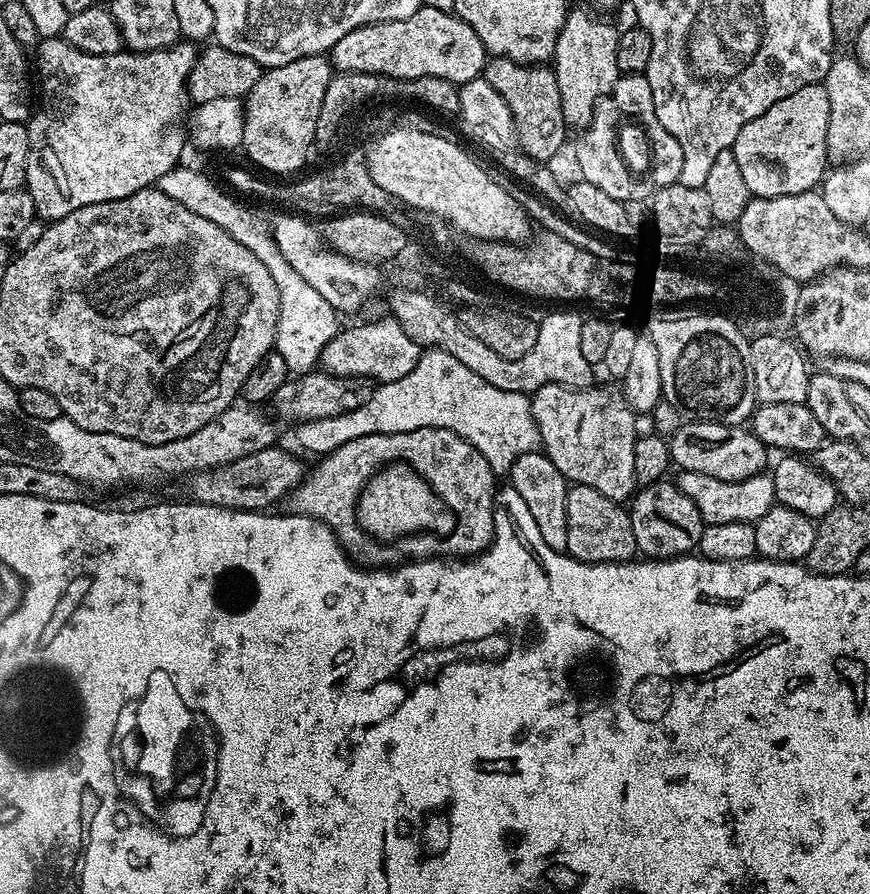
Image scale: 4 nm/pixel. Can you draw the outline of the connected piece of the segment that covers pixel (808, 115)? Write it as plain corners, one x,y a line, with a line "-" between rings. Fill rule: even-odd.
823,83
794,90
794,94
774,102
766,114
758,114
754,122
746,122
738,130
738,138
730,150
738,158
742,178
746,178
753,197
778,198
813,191
823,181
830,164
826,150
828,126
830,98
826,98

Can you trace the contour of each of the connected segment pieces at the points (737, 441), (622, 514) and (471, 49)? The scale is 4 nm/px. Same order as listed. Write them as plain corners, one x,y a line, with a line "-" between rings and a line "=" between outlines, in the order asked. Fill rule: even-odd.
692,420
681,423
670,438
672,464
677,469
698,474
710,474
710,478
722,478
722,482
742,482
765,471
764,463
770,450
747,427
738,424
719,424
713,420
=
572,484
566,498
566,546
568,555
583,564
625,564
637,555
631,511
594,486
=
427,6
420,8
410,18
383,20
366,26
358,26
358,30
350,30
346,38
338,38
338,42
330,49
332,67
337,73
361,72
362,74
382,74
399,80
410,78
446,78
454,85
465,84
482,75
485,64
490,57
482,46
482,38
466,26
455,12
443,12

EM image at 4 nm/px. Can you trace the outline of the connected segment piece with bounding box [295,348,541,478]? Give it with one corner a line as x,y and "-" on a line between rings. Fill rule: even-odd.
437,348
421,351
418,362
414,366
414,370
410,370
410,374
406,374
406,378
398,378
398,382
386,382
379,386
373,387
372,396
362,406
358,406
358,410
350,410
350,414
338,414
334,418
318,418
317,420
305,420
297,423
296,428
296,444
297,449
305,448
308,452
317,452
317,457
323,458
328,453
338,450
338,446
342,446
346,442
354,442
356,438
366,438
376,434
402,434
403,432
413,432
414,430
422,430
423,428
441,428
442,430
450,430
454,434
458,434
466,442
470,442
470,446
474,446
478,450
478,454
482,454
482,458
486,458
486,462
490,462
493,473
497,477
507,477
512,471
514,462
518,458
522,458
522,454
537,451
541,447
540,435
538,434
538,426
532,417
532,401
523,392
511,392
510,390
498,390
498,386
490,386
490,382
485,382
482,378
478,378
478,374
474,374
474,370
462,366
462,362
458,362
458,358
454,358
454,354
446,354

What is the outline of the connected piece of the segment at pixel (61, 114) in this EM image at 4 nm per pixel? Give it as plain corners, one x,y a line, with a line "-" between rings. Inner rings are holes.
58,35
43,37
35,45
34,51
36,51
34,68
35,71
36,68
40,71
40,76
44,81
40,84
40,109
37,107
27,122
30,134
30,154
28,155
26,191
34,198
36,215
41,221
61,220
66,218
66,214
74,214
74,210
82,210
82,206
114,202
118,198
130,198
130,194
138,194
138,190
156,186
167,171
181,163
180,155
184,152
184,140
186,144
186,128
184,124
180,125
180,119
183,118
184,111
190,108
188,75
198,55
195,43
177,42
171,48
153,52
121,50
109,56
99,56
98,54
86,54
82,50
74,50
74,46
70,46
70,42
66,42
63,35

